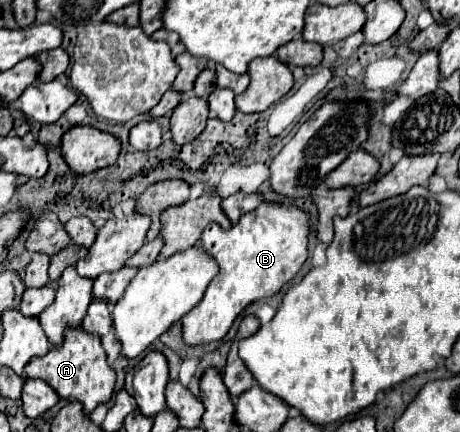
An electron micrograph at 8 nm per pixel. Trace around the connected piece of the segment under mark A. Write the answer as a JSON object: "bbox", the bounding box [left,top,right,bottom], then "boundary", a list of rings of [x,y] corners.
{"bbox":[25,329,115,415],"boundary":[[[71,329],[65,335],[65,341],[59,349],[49,349],[45,357],[31,359],[25,367],[25,377],[43,379],[47,385],[55,389],[61,399],[79,401],[83,405],[83,413],[89,415],[97,405],[107,403],[115,385],[115,371],[107,365],[107,355],[101,347],[101,337],[85,333],[81,329]]]}

